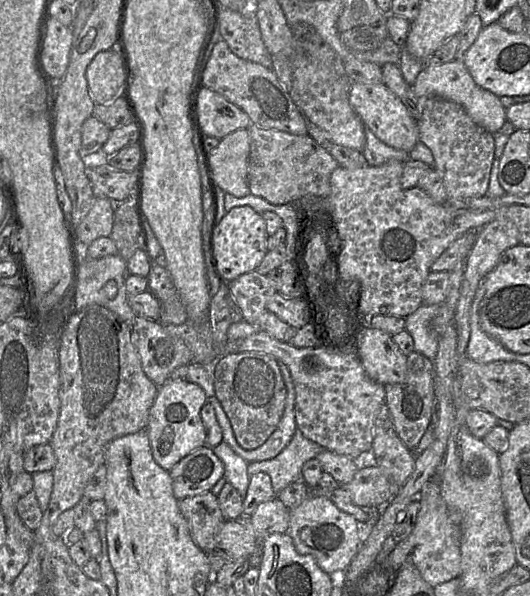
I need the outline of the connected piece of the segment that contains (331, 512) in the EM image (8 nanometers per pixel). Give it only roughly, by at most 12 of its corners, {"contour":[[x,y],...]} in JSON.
{"contour":[[325,496],[290,509],[298,553],[329,574],[346,570],[363,528]]}

